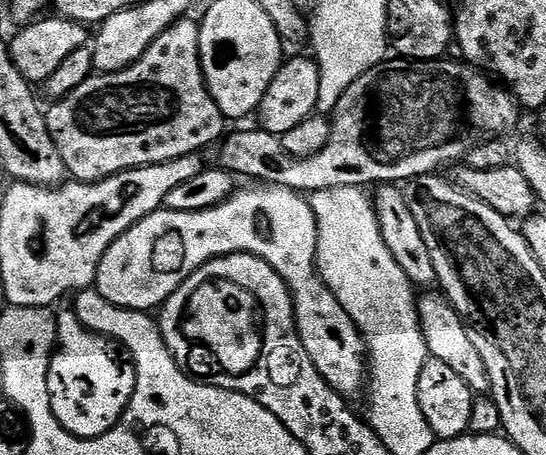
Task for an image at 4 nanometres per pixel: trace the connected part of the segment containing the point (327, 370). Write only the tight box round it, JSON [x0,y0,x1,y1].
[94,184,366,396]

